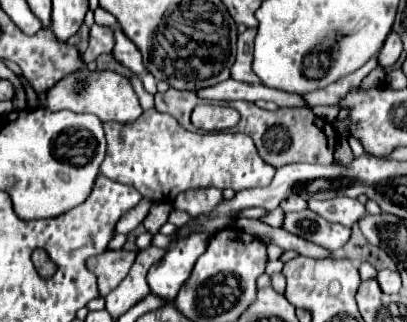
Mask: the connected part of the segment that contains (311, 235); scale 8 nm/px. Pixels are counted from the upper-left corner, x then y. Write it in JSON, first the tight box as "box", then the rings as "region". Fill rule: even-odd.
{"box":[282,209,350,251],"region":[[[310,209],[300,213],[284,213],[282,229],[306,241],[318,243],[322,247],[330,247],[332,251],[342,249],[344,243],[350,239],[348,227],[342,227],[340,223],[330,223]]]}

